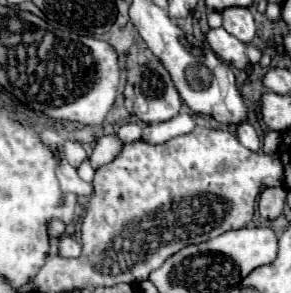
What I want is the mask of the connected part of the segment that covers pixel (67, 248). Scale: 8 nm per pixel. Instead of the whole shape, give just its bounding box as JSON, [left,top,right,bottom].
[59,236,81,258]

